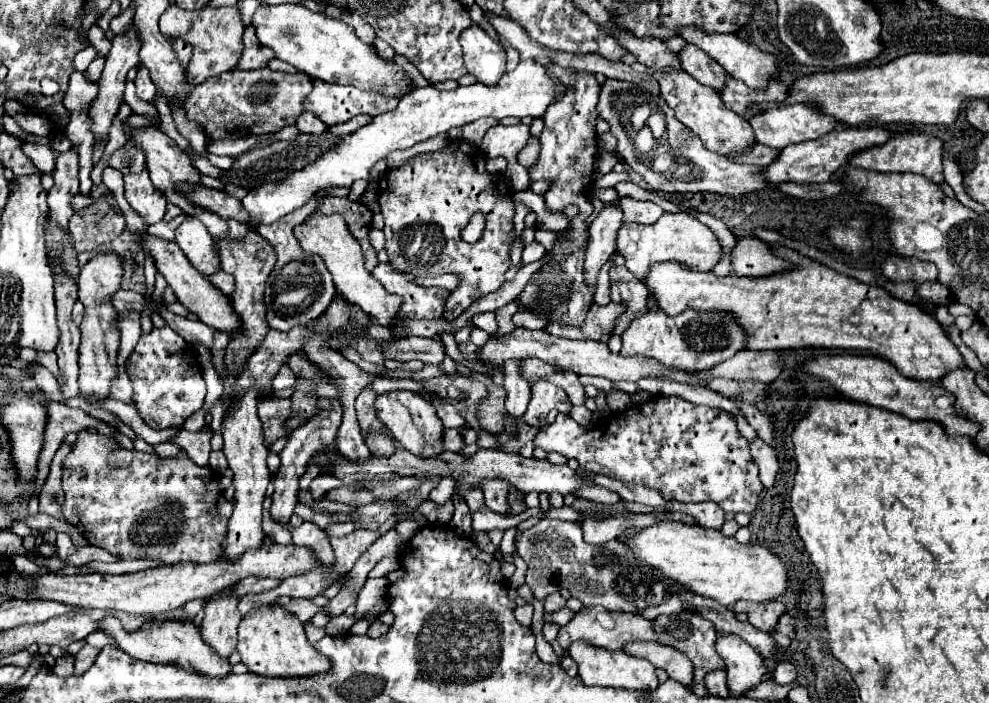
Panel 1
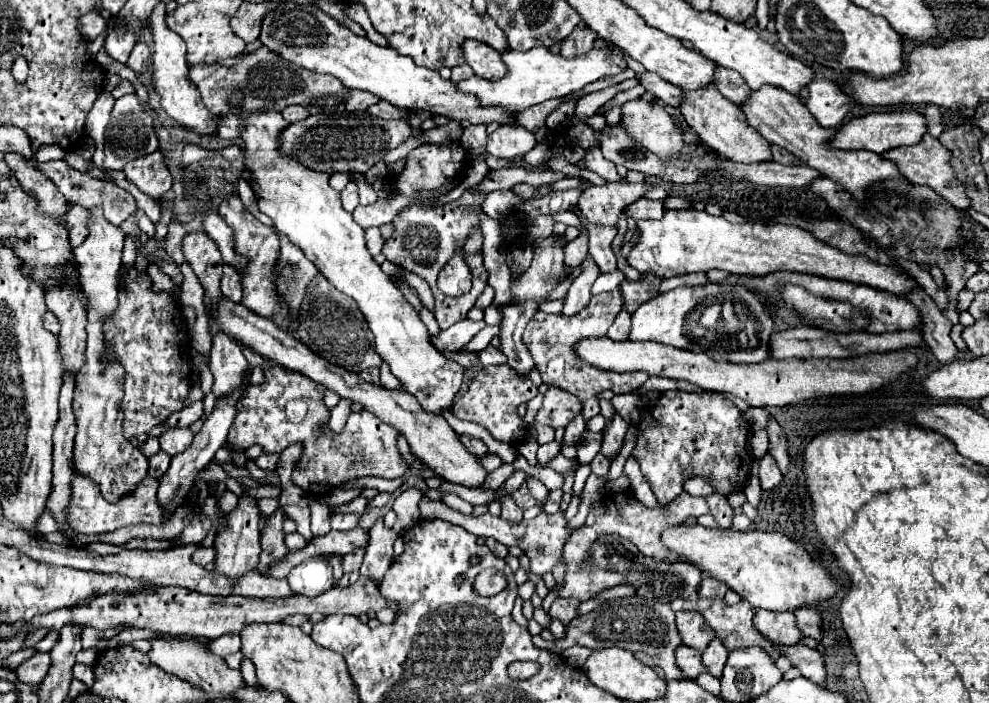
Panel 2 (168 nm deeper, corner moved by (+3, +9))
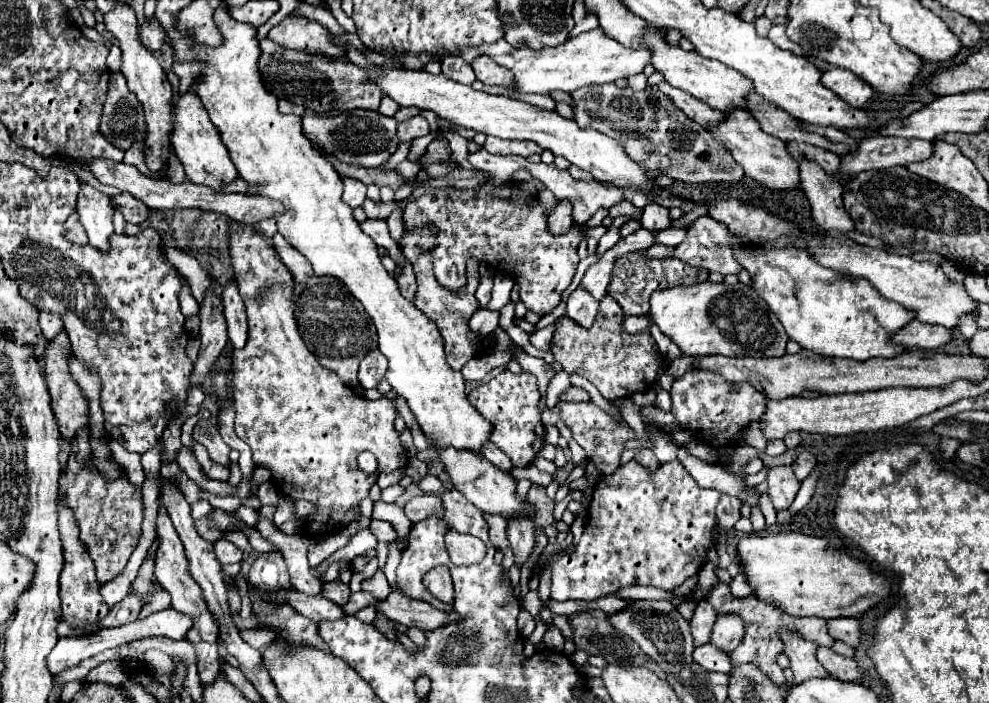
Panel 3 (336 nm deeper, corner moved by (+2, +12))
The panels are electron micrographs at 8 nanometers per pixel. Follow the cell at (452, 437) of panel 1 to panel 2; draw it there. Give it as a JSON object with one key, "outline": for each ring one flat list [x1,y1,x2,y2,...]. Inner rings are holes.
{"outline":[[463,435,461,441,467,445,467,449,469,449,473,455,477,455,477,457,485,457,485,455,489,455,489,449,487,449,487,445,485,445,481,439,477,439,477,437,469,437,469,435]]}

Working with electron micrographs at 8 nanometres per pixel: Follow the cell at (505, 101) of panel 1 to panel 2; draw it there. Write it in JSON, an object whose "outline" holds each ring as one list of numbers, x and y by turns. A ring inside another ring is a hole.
{"outline":[[537,45,529,51,516,51,508,49,501,55,506,62,507,75,497,81,488,81,476,75,456,85,459,91,474,94,485,105,501,105,507,109,529,109,537,103,543,103,547,99,559,99,567,97,575,91,581,91,585,85,617,75,627,69,625,57,617,47,593,47,585,55,577,55,571,59,561,57,559,53,551,53,547,47]]}

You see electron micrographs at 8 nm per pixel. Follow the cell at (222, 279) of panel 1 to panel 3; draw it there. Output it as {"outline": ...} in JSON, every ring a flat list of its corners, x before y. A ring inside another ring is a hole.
{"outline":[[230,278,224,284,222,292,224,310,226,310,226,324,228,324,228,338,234,348,244,348,248,340,248,324,246,324,246,310,244,302,238,294,238,284,234,278]]}

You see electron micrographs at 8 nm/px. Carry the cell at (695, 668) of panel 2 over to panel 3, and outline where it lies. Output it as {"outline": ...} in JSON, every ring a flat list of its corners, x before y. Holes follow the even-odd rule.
{"outline":[[704,644,704,646,694,648,692,658,694,658,696,664,700,664,708,672,724,672,724,674,728,674,732,670,730,656,722,654,722,650,714,648,712,644]]}

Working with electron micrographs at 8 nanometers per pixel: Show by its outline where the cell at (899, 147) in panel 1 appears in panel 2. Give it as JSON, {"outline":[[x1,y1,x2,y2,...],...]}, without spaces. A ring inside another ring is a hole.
{"outline":[[927,133,919,145,913,145,913,147,897,147,897,149,891,149,891,151,883,153,881,157,897,163,899,173,905,175,911,183,915,183,915,185,929,185,931,189,937,189,937,193,941,193,957,209,969,209,971,201,969,201,969,197,965,193,965,185,961,185,957,181,957,177,955,177,955,173,951,169,951,155,939,143,939,139,935,139,933,135]]}

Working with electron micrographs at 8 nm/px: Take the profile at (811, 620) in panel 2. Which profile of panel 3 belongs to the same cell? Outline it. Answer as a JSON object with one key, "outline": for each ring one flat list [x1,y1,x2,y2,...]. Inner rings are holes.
{"outline":[[832,618,826,620,826,626,828,634,838,642,848,646,856,646,860,642,860,624,856,618]]}

